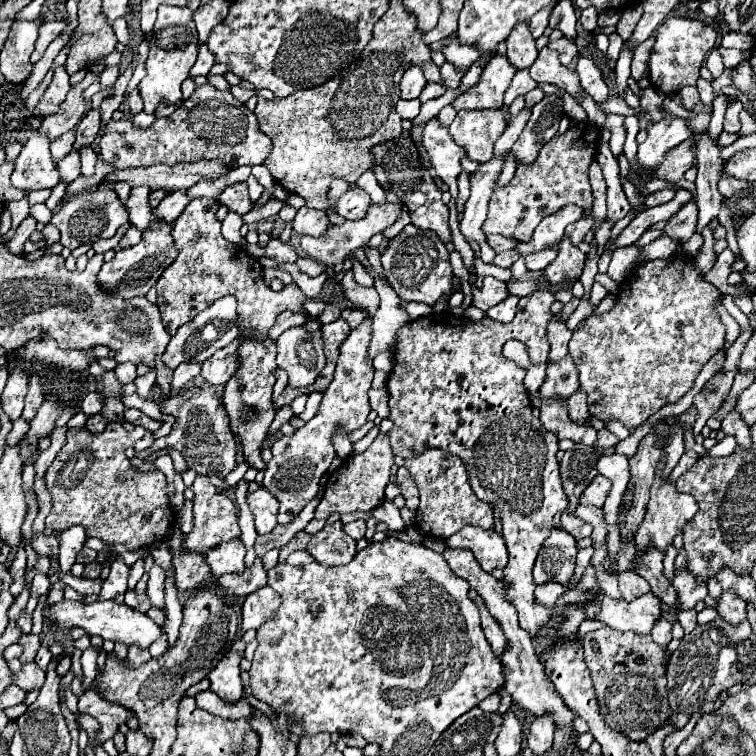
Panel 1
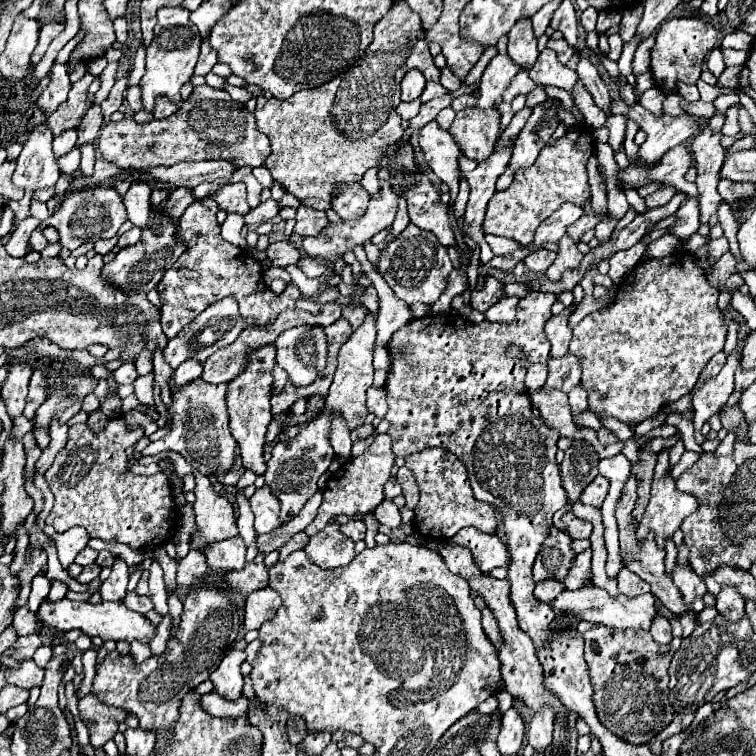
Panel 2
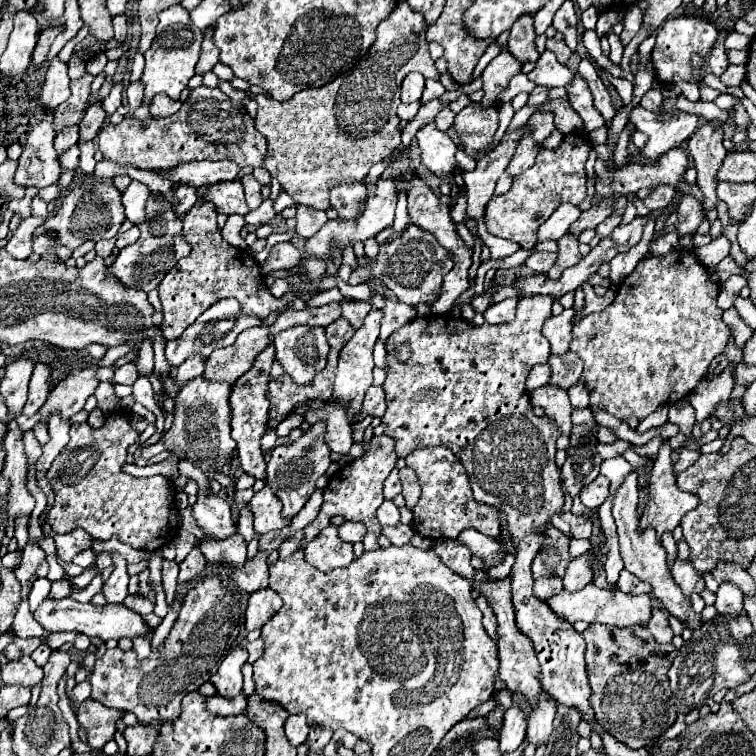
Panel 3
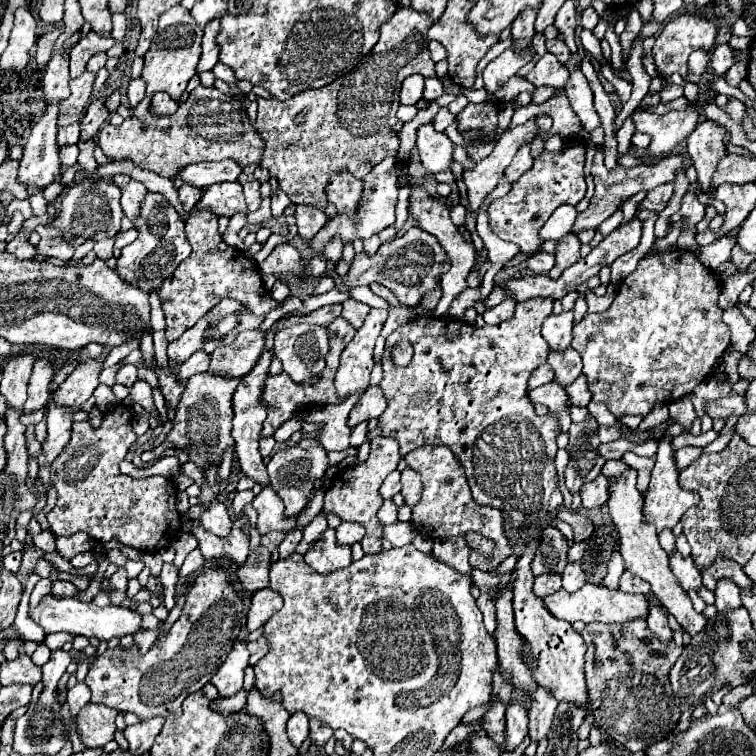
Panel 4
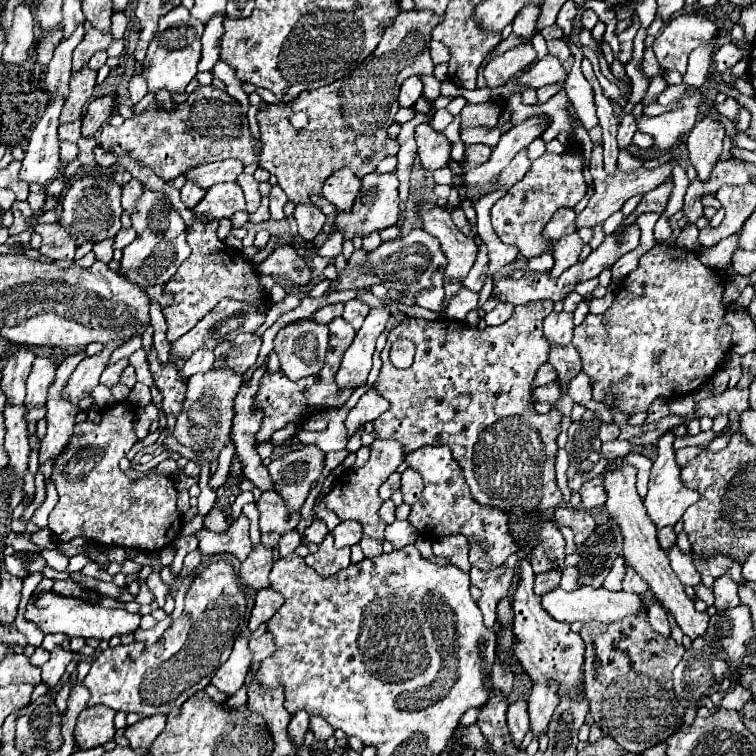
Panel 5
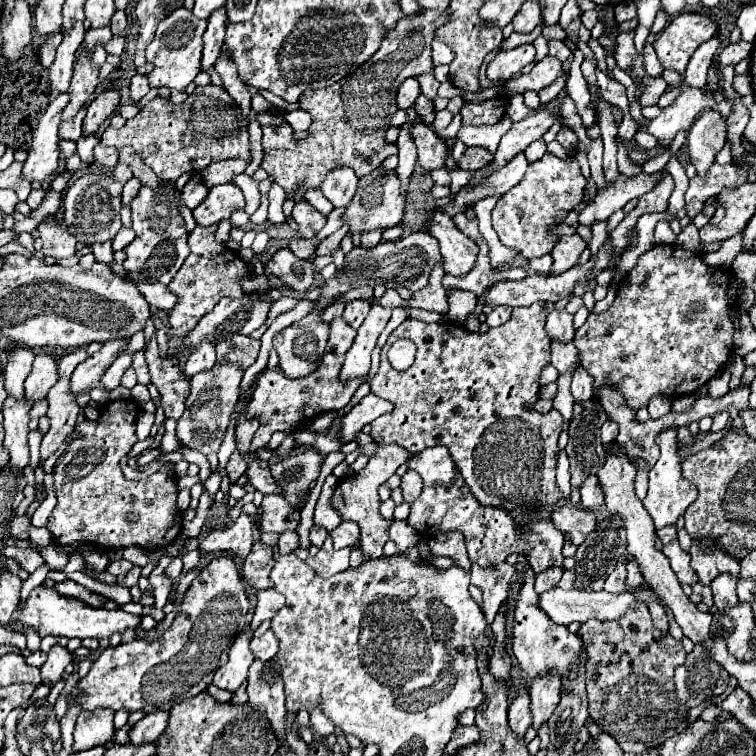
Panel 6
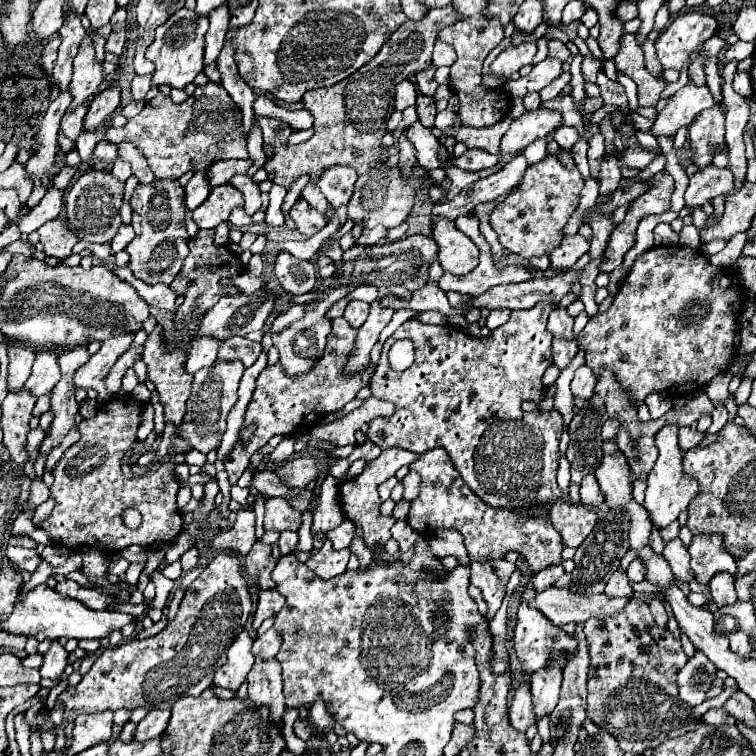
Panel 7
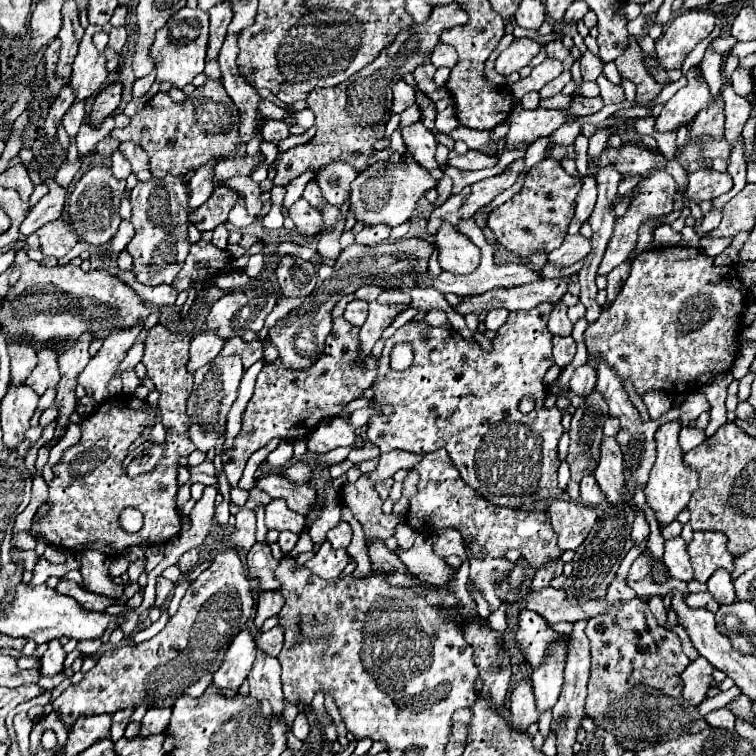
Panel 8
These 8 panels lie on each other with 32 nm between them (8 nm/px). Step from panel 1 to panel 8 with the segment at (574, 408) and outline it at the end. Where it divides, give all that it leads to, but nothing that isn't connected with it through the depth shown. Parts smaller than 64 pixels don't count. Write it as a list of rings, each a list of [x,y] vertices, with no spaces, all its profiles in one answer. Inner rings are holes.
[[[584,364],[574,370],[574,374],[570,378],[570,388],[572,388],[572,392],[576,392],[578,396],[584,398],[596,386],[594,382],[596,382],[596,370],[590,364]]]

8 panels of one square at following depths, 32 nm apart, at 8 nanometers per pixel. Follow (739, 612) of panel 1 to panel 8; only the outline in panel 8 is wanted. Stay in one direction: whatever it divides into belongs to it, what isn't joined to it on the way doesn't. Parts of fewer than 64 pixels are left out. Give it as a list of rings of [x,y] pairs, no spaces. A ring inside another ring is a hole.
[[[718,568],[718,570],[710,576],[710,580],[706,582],[706,586],[708,586],[708,590],[712,592],[712,596],[714,596],[720,604],[732,604],[734,598],[736,598],[730,572],[724,570],[724,568]]]

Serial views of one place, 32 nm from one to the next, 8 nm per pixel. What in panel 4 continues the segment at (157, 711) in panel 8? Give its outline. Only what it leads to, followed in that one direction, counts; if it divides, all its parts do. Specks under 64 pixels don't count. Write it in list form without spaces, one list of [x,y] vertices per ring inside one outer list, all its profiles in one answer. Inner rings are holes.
[[[156,716],[156,718],[150,718],[150,720],[142,720],[142,722],[134,724],[134,726],[126,726],[124,736],[130,742],[130,752],[132,754],[150,752],[150,748],[154,744],[154,738],[160,734],[162,726],[164,726],[164,718],[162,716]]]

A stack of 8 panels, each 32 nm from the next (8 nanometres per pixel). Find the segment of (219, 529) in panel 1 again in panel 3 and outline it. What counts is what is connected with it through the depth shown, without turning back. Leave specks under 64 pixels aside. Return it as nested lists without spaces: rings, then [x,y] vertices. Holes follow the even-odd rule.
[[[194,468],[192,472],[194,474],[188,476],[188,478],[192,478],[200,488],[198,502],[192,506],[192,516],[196,518],[198,526],[208,536],[214,536],[218,540],[232,536],[236,526],[234,526],[234,518],[232,518],[232,512],[230,512],[230,504],[226,500],[222,500],[220,496],[210,492],[208,478],[202,470]]]

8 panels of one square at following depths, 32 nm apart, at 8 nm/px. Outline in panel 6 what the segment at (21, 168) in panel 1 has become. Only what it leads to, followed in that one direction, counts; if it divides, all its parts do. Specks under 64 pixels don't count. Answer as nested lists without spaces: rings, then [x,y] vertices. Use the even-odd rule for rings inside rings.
[[[58,94],[46,114],[42,116],[34,136],[32,146],[28,150],[28,158],[24,162],[24,178],[34,182],[44,182],[56,176],[58,168],[58,126],[62,120],[62,110],[68,106],[70,94]]]

